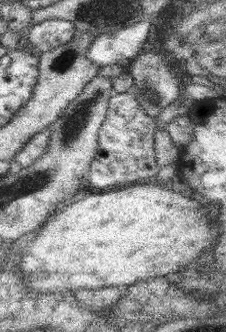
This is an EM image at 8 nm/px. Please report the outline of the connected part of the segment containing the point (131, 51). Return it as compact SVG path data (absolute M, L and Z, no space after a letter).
M145 18L123 29L99 34L87 51L87 58L99 67L113 65L122 58L133 60L143 51L151 25L152 18Z

